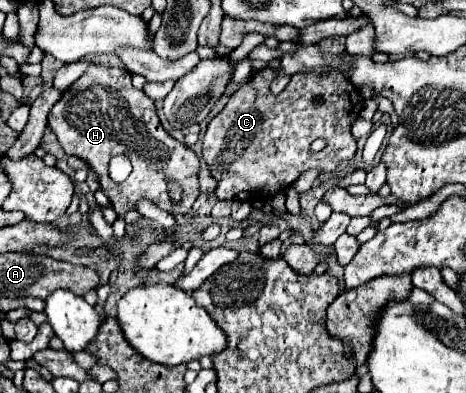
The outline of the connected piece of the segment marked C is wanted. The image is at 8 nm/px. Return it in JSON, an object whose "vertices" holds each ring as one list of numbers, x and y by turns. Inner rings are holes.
{"vertices":[[265,67,243,83,207,127,203,157,217,179,219,199,249,203,269,199,309,169,331,173,355,157,357,141,351,135,351,125,363,111,363,95,347,79,311,79,311,75,291,75,289,85,279,95,273,95,271,83,277,73,277,69],[317,95,323,99,319,107,313,105],[315,139,327,141,319,153,311,153]]}

